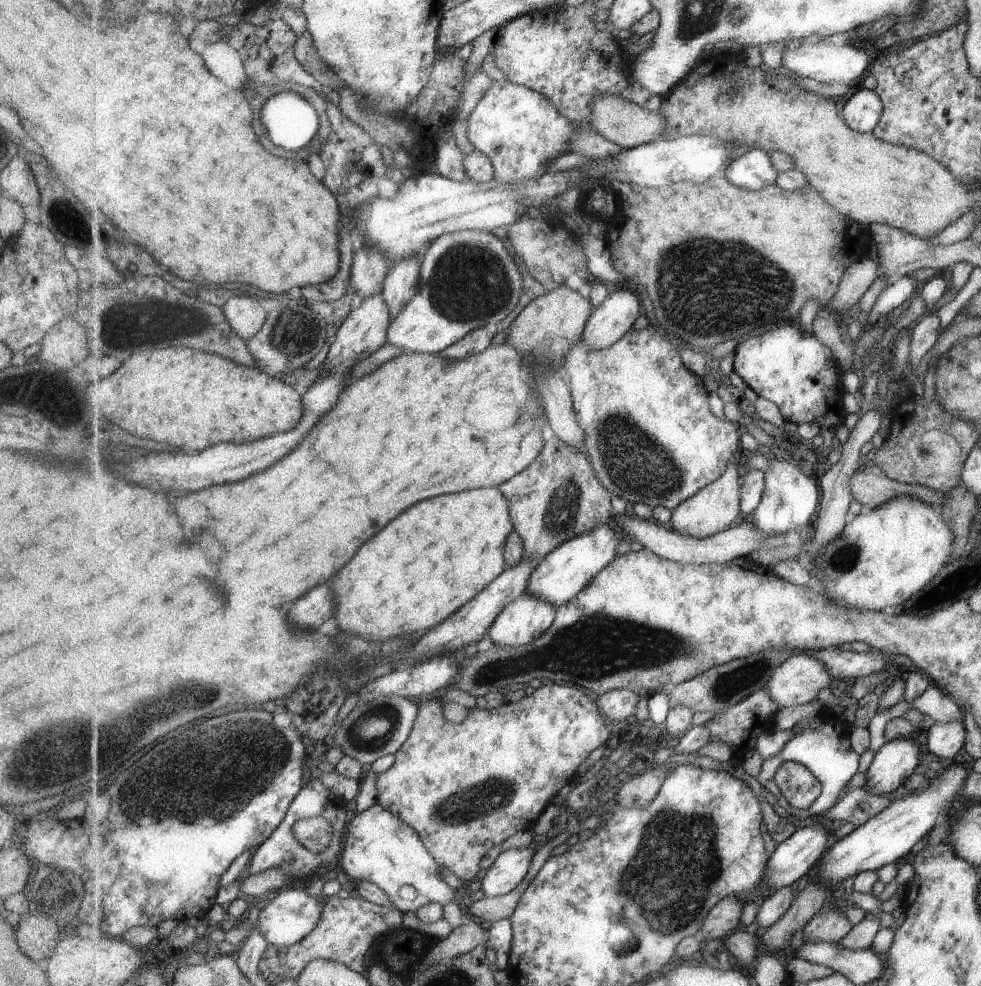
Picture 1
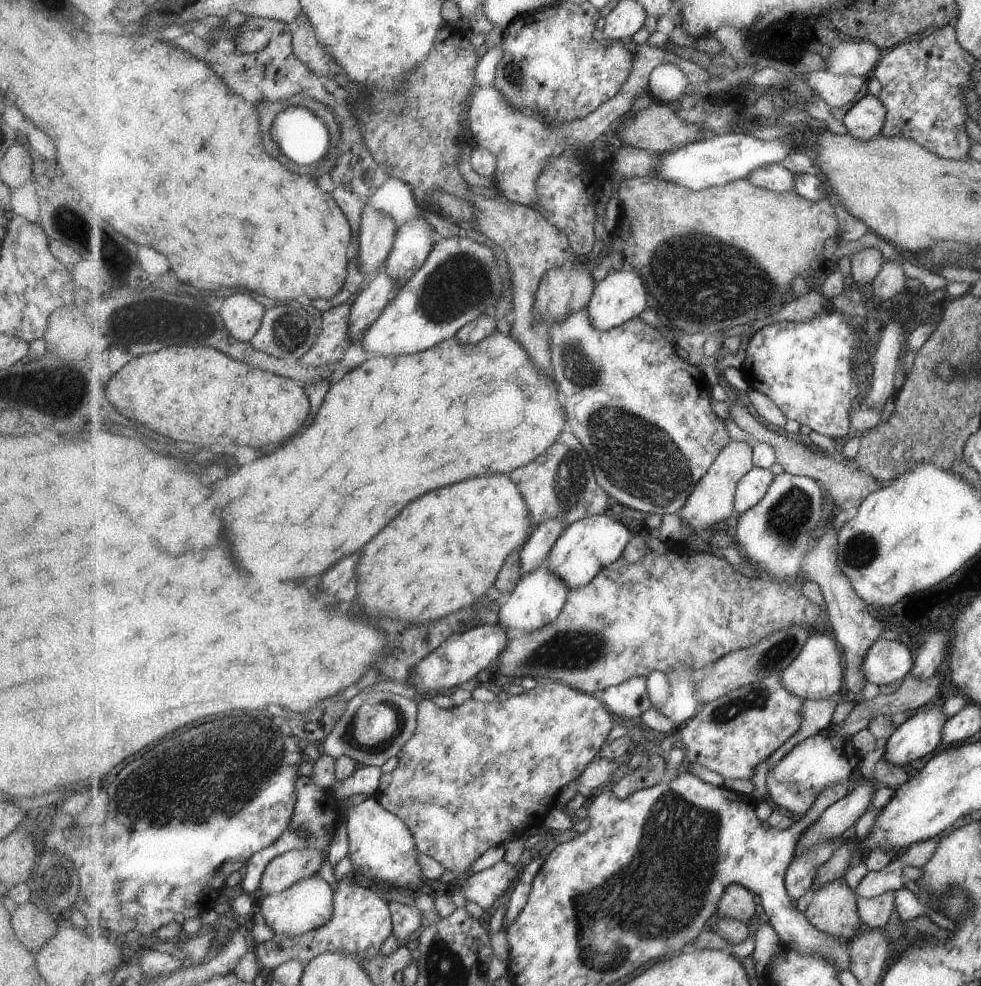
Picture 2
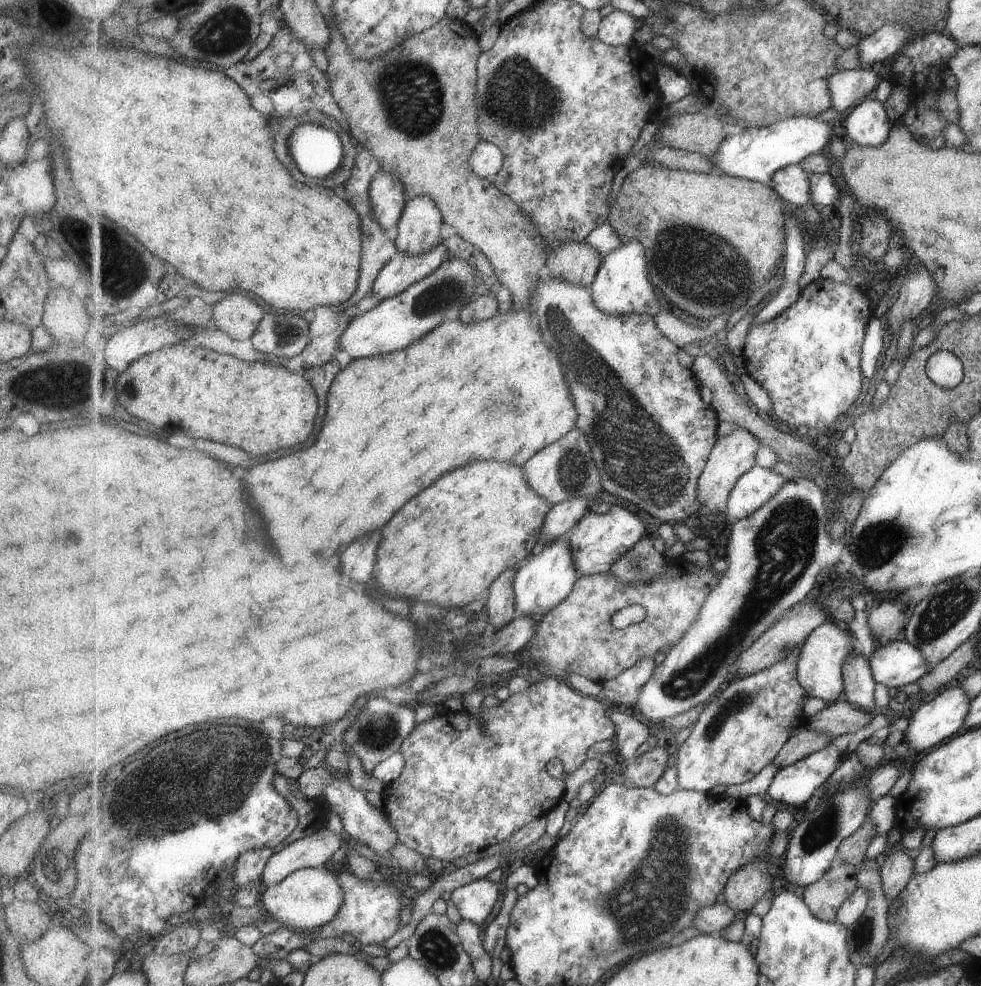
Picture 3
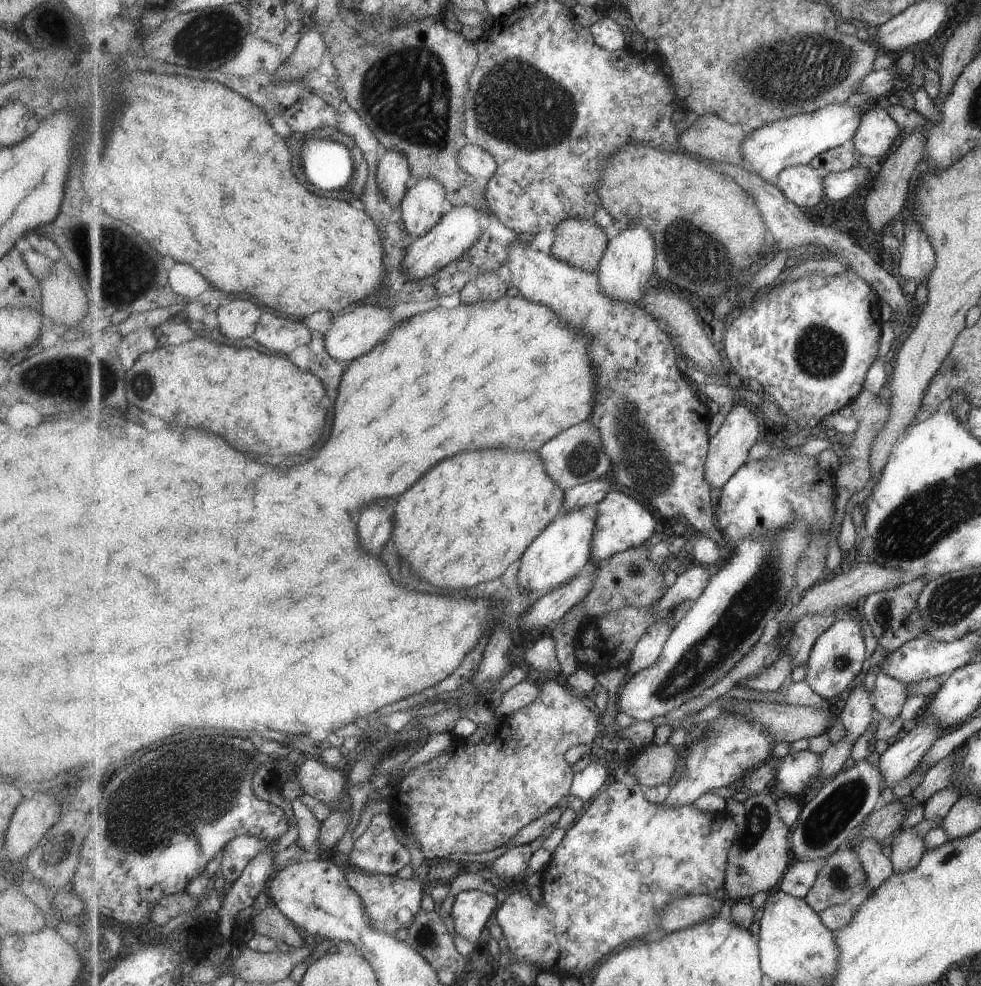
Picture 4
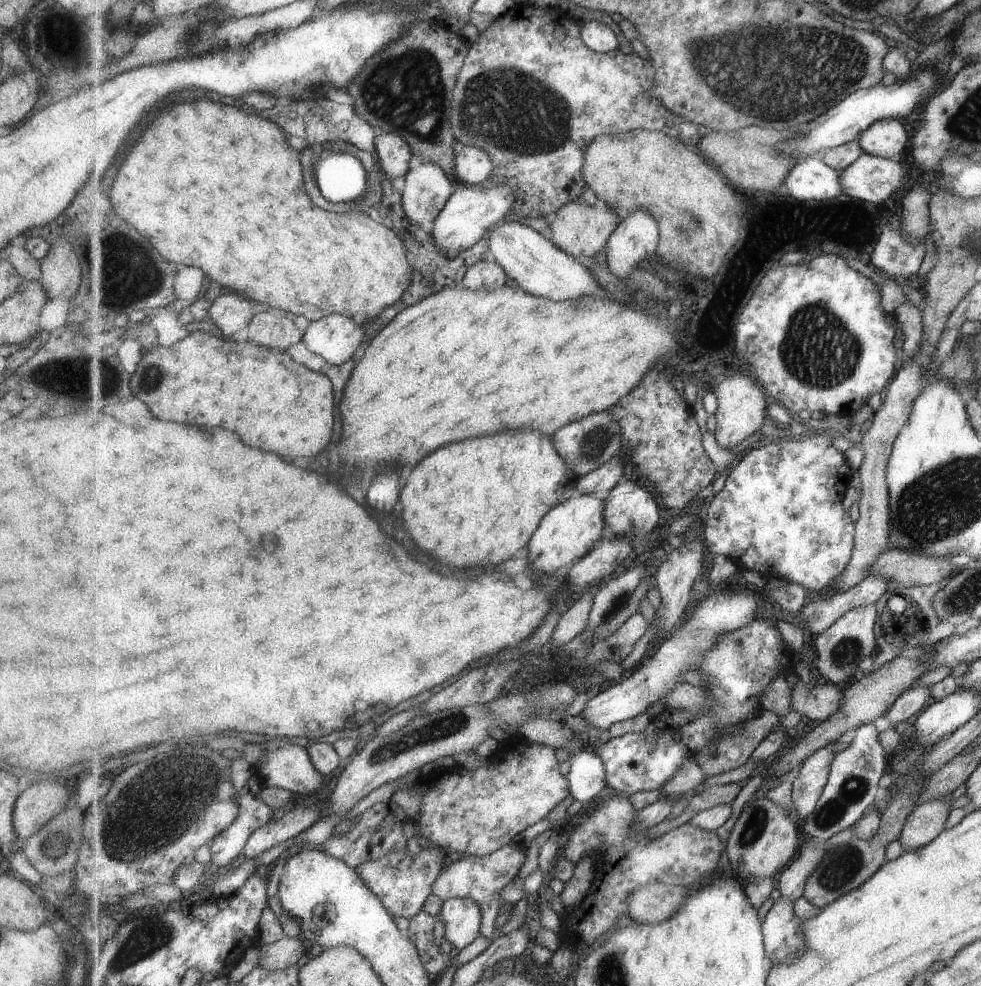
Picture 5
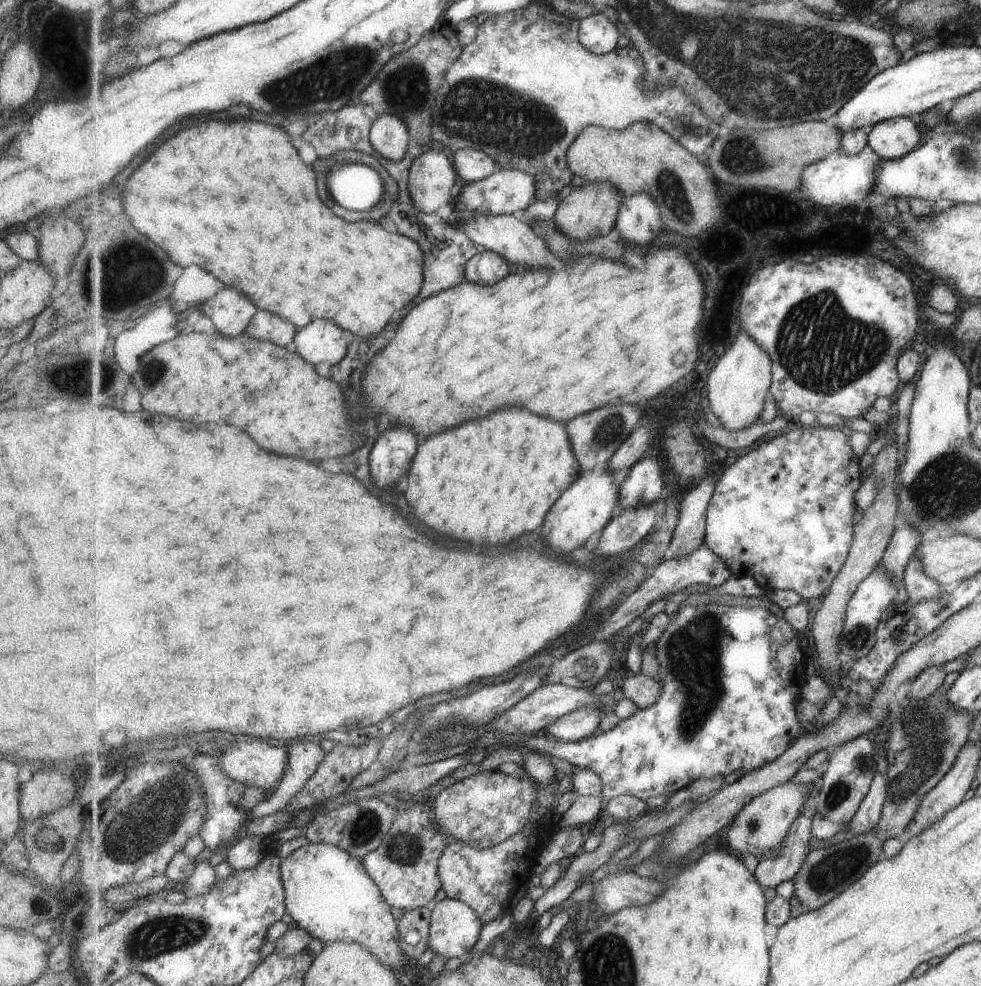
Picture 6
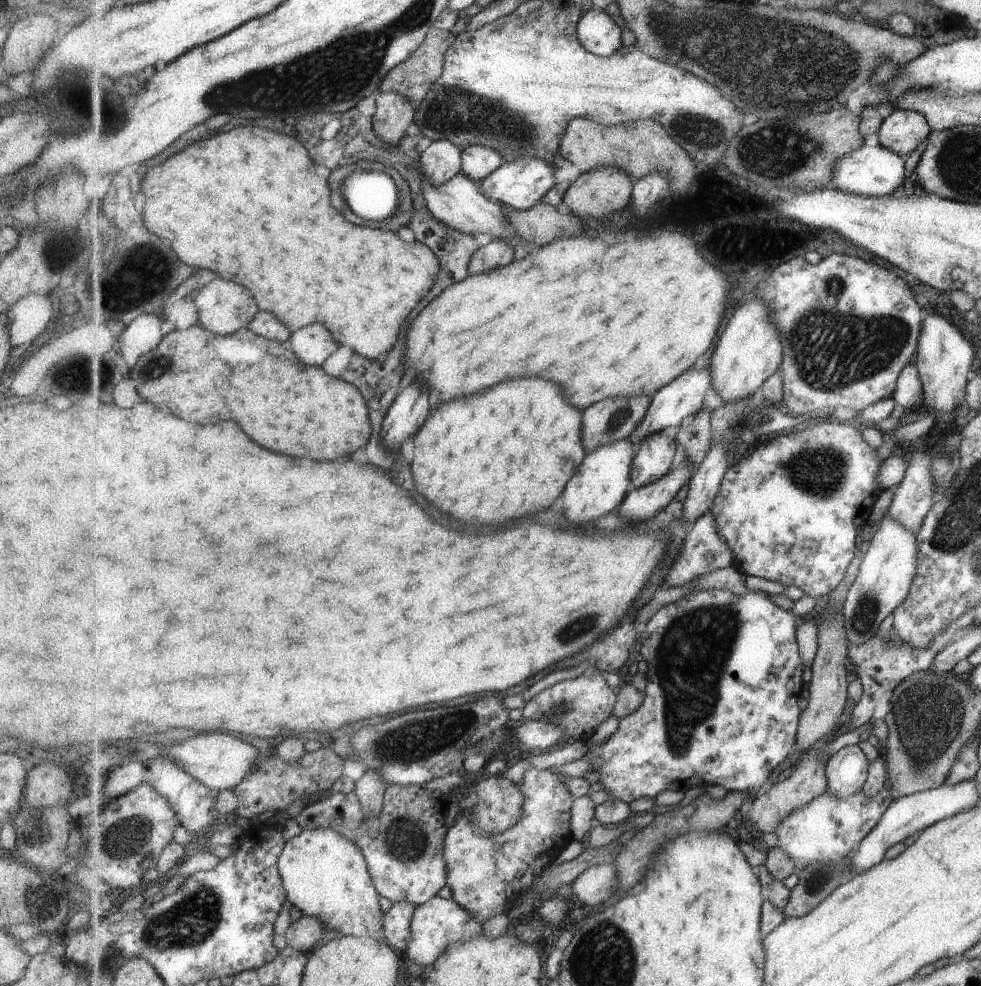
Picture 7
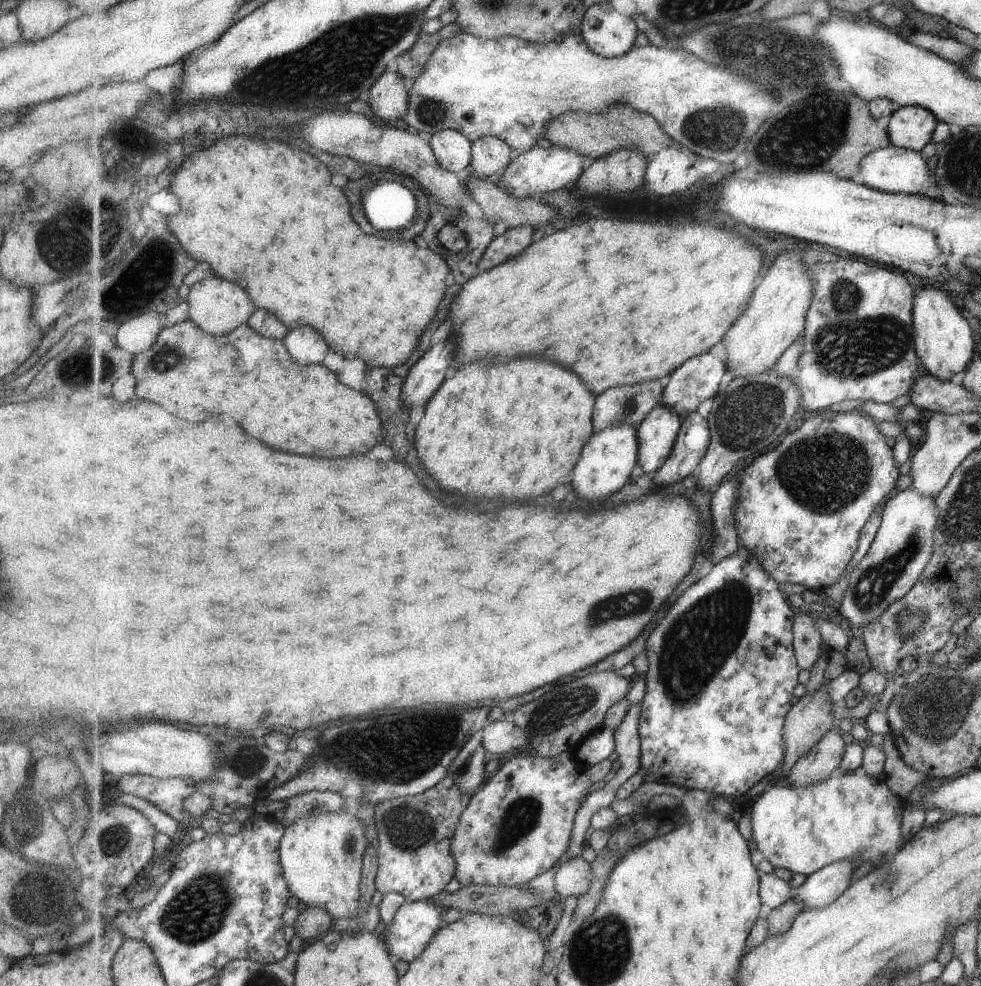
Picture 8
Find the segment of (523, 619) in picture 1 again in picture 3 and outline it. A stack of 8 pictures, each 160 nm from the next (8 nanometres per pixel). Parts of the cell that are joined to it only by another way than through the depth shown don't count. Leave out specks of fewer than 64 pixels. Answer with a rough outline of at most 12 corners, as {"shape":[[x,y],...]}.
{"shape":[[567,537],[549,543],[514,581],[515,617],[554,610],[581,578]]}

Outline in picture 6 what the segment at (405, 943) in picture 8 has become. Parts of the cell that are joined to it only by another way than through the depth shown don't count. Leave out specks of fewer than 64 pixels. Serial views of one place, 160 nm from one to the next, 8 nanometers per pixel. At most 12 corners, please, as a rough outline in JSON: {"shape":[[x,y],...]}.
{"shape":[[464,901],[432,905],[428,945],[467,955],[484,923]]}

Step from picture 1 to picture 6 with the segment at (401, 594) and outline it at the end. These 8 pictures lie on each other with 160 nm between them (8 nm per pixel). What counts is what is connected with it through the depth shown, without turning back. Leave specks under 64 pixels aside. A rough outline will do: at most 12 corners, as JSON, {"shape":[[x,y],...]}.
{"shape":[[499,410],[421,444],[407,500],[479,546],[582,472],[567,423]]}

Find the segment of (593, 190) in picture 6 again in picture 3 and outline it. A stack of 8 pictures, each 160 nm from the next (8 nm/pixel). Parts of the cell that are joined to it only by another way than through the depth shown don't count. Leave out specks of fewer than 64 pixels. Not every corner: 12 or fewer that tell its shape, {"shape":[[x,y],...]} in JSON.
{"shape":[[587,242],[555,243],[546,274],[589,287],[602,254]]}

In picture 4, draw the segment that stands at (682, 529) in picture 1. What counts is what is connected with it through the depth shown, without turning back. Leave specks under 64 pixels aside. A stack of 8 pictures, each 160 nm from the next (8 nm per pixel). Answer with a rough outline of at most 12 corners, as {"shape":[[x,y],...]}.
{"shape":[[735,400],[710,438],[713,488],[747,465],[759,438],[757,409]]}

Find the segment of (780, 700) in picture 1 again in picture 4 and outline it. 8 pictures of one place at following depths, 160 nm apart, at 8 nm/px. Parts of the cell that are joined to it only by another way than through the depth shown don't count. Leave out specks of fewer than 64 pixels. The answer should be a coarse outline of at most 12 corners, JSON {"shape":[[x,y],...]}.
{"shape":[[859,609],[816,641],[806,680],[836,701],[863,673]]}

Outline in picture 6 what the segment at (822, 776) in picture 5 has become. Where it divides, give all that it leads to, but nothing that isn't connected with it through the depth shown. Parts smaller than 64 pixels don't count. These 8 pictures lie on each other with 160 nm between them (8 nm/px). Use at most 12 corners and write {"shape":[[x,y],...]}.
{"shape":[[815,784],[775,857],[753,874],[763,888],[793,881],[811,852],[811,820],[821,786]]}

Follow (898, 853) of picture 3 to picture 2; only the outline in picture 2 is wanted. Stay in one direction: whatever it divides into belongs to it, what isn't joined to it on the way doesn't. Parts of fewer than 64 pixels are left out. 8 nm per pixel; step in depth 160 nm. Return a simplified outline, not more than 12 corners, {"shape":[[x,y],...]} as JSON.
{"shape":[[895,890],[867,900],[858,897],[866,928],[885,928],[895,910]]}

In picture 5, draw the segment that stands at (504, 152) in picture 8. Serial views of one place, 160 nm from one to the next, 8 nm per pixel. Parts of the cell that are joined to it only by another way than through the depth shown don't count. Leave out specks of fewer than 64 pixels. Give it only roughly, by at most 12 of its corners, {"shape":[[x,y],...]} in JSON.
{"shape":[[461,146],[455,179],[481,186],[494,174],[485,150]]}

